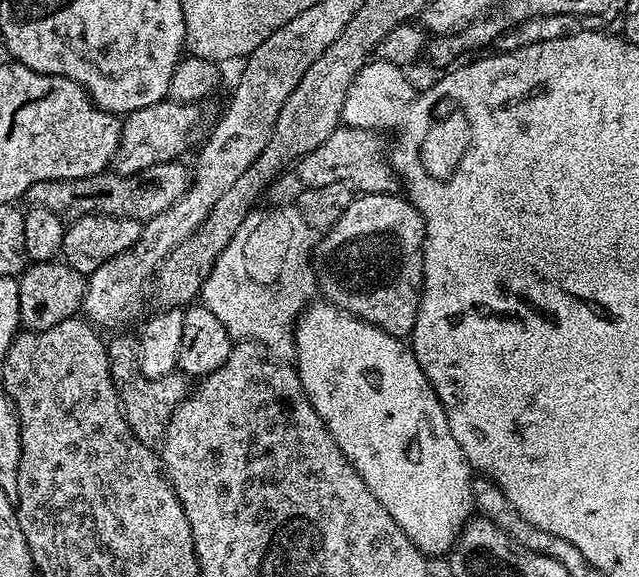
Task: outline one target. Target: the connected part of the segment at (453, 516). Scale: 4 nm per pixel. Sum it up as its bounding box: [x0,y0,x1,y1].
[294,299,474,559]

